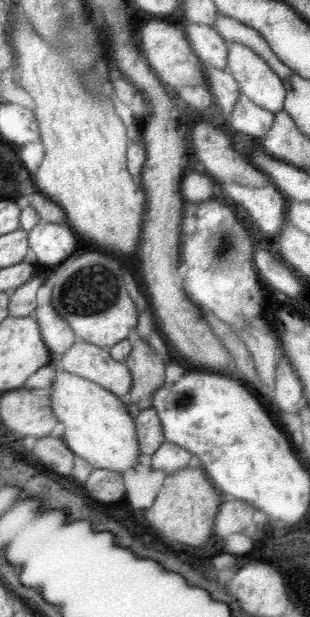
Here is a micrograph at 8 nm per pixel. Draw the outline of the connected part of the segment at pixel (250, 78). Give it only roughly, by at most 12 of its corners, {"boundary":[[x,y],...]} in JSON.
{"boundary":[[227,42],[227,70],[241,94],[273,114],[285,84],[243,44]]}

